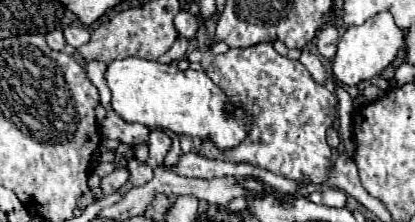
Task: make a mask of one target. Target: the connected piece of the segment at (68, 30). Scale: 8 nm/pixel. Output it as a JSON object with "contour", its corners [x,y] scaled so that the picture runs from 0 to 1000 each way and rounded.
{"contour":[[[166,113],[166,122],[152,122],[152,149],[157,149],[161,194],[171,212],[181,212],[181,221],[219,176],[219,158],[214,158],[214,140],[205,122],[176,122],[176,113]]]}

